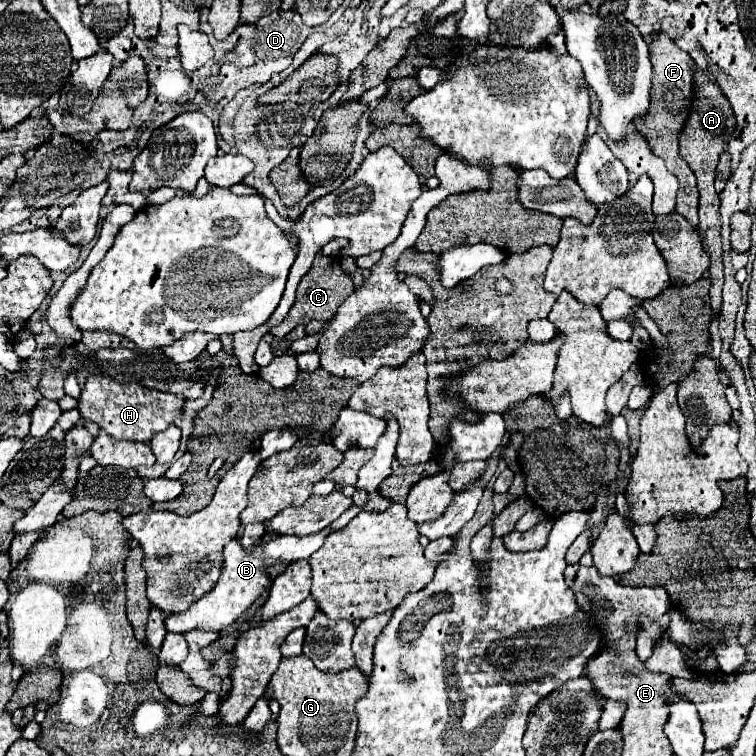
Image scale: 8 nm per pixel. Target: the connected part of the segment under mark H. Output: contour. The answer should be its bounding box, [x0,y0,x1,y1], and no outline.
[79,375,183,441]

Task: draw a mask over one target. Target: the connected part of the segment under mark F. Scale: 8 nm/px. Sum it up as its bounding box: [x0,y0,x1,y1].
[637,33,697,227]

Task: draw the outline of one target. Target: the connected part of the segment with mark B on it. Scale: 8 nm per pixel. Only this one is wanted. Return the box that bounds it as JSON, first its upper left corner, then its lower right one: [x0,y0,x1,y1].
[165,507,361,633]

